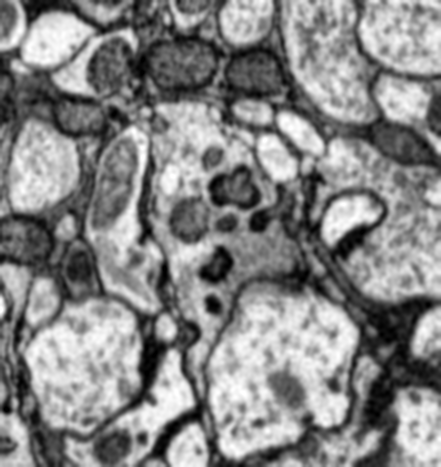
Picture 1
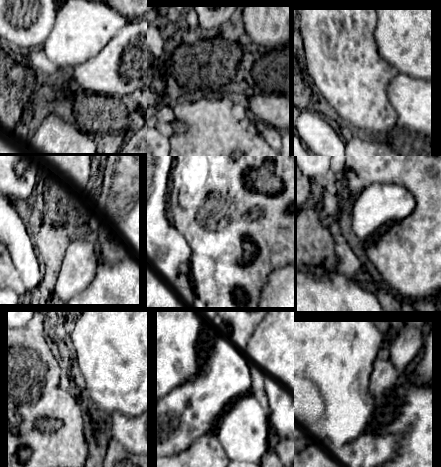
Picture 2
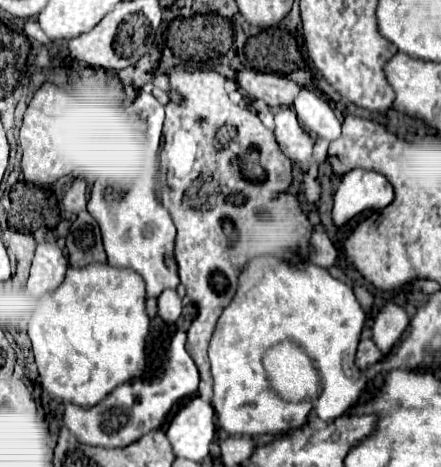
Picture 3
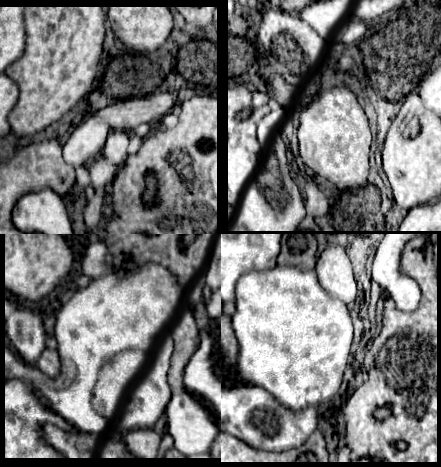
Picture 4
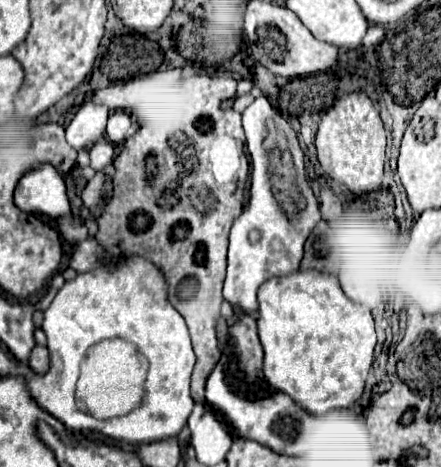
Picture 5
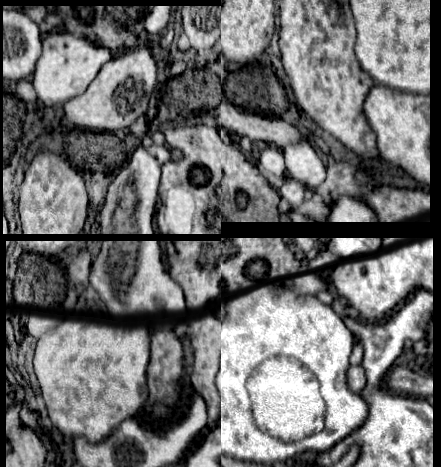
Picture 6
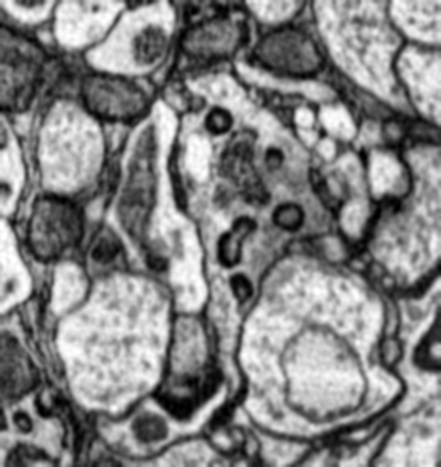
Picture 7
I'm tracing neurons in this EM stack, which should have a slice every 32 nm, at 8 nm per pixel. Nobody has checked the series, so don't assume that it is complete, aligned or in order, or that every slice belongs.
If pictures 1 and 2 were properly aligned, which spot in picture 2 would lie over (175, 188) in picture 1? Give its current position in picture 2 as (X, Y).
(201, 180)

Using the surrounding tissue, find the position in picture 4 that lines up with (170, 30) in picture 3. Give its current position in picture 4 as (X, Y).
(250, 48)

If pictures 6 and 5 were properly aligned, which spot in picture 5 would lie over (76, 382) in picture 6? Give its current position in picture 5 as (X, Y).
(335, 357)

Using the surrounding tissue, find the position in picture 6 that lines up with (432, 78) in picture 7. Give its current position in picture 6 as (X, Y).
(400, 122)

